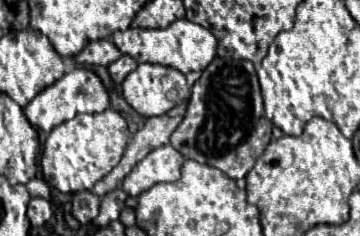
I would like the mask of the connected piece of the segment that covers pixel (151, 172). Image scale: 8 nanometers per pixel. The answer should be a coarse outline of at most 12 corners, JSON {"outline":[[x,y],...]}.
{"outline":[[170,144],[152,150],[124,178],[138,196],[158,182],[176,182],[184,156]]}

